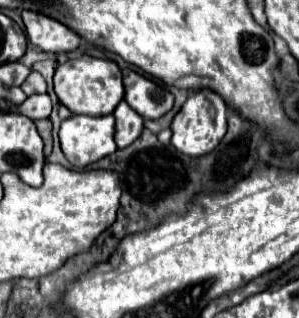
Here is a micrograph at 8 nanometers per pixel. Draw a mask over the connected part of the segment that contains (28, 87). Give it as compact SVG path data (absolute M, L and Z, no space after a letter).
M31 70L31 74L27 76L27 80L23 82L23 92L27 94L27 96L31 96L31 94L41 94L41 92L47 92L47 84L45 84L45 80L43 80L43 76L39 74L39 72L35 72L35 70Z

